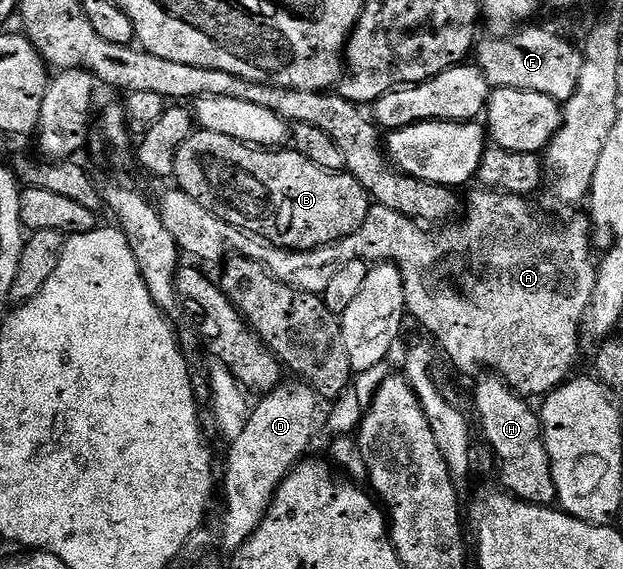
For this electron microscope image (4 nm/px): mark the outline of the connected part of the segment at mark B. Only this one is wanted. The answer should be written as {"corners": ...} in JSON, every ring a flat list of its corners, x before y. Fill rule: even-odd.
{"corners":[[200,129,194,131,178,147,174,181,190,199,194,199,206,211,218,215,226,223,262,237,282,249,318,249,341,241,362,227,368,218,370,198,367,191,346,171,331,173,306,159,288,147,275,151,244,145,226,135]]}

